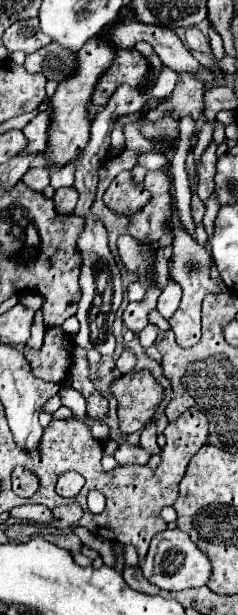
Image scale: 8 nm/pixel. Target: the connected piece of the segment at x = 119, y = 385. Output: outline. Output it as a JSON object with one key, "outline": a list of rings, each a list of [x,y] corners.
{"outline":[[[146,369],[114,379],[110,391],[118,401],[120,429],[124,433],[144,429],[164,399],[164,387]]]}

